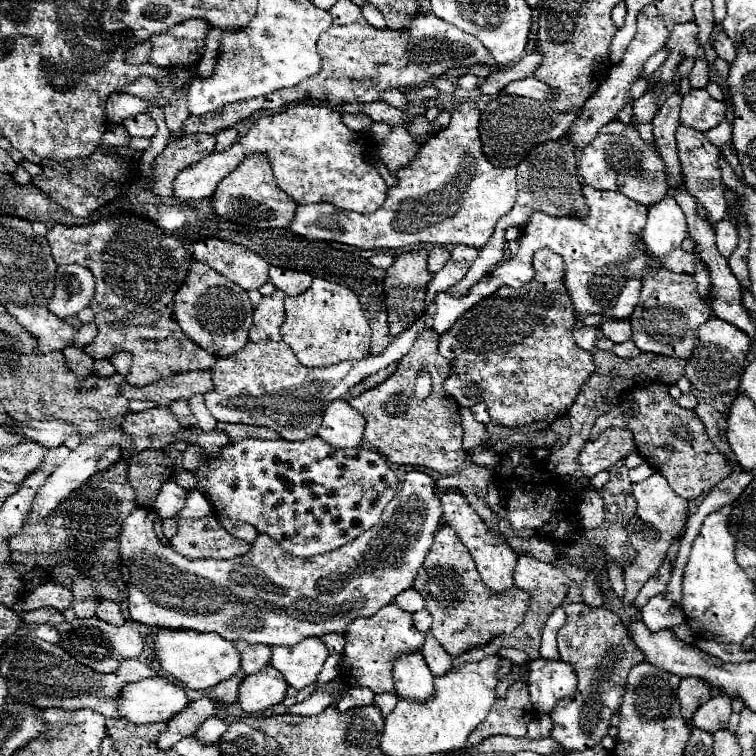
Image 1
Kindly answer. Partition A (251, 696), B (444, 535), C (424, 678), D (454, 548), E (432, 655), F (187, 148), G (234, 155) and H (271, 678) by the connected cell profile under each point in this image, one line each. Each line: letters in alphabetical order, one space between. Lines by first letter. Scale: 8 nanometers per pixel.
A H
B D
C
E
F
G

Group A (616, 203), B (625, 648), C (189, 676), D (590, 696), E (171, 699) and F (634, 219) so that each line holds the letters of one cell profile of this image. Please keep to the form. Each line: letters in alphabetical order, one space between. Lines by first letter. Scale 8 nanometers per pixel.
A F
B D
C
E

